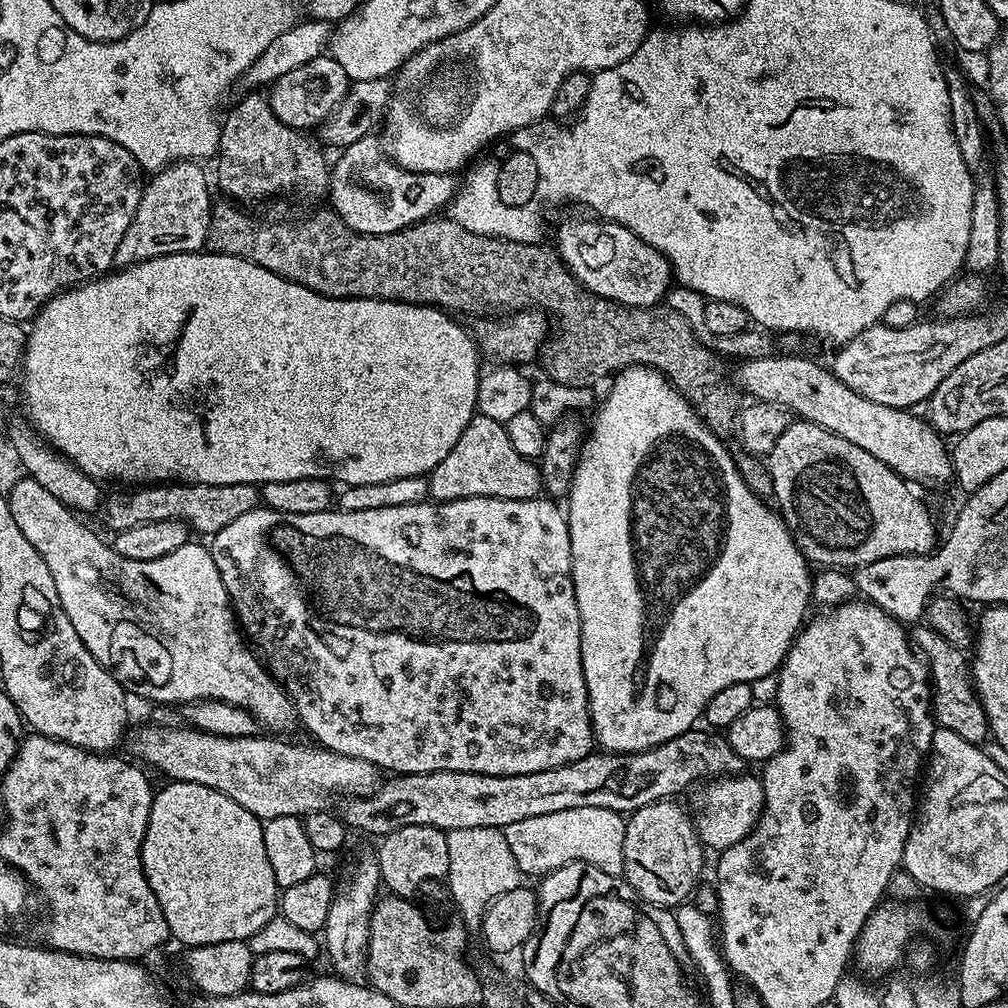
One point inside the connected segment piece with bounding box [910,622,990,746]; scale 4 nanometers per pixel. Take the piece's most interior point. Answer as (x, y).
(957, 706)

